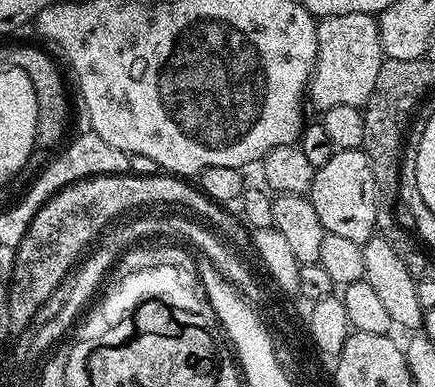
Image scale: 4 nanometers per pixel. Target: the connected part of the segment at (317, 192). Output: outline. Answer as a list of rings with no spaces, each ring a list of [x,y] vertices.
[[[334,150],[331,161],[314,170],[307,198],[311,205],[315,205],[315,213],[319,213],[319,221],[326,233],[348,237],[362,245],[374,238],[377,231],[377,186],[364,150]]]

